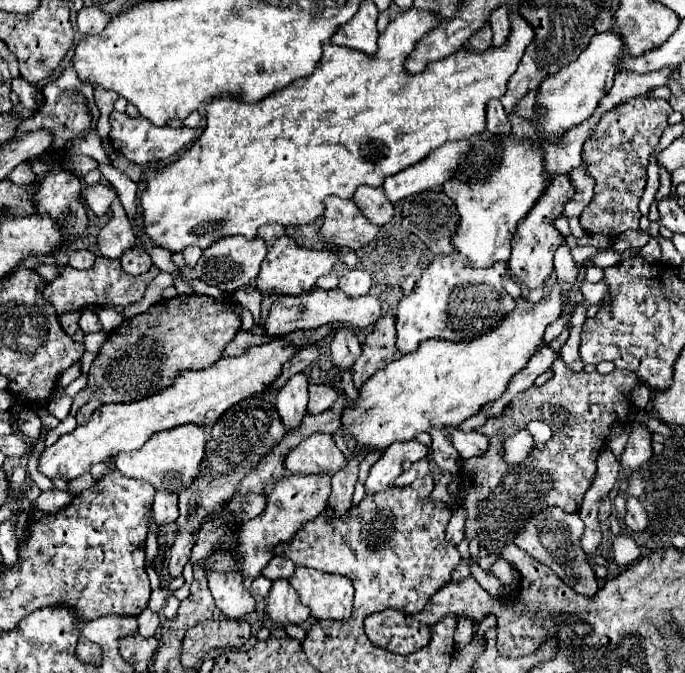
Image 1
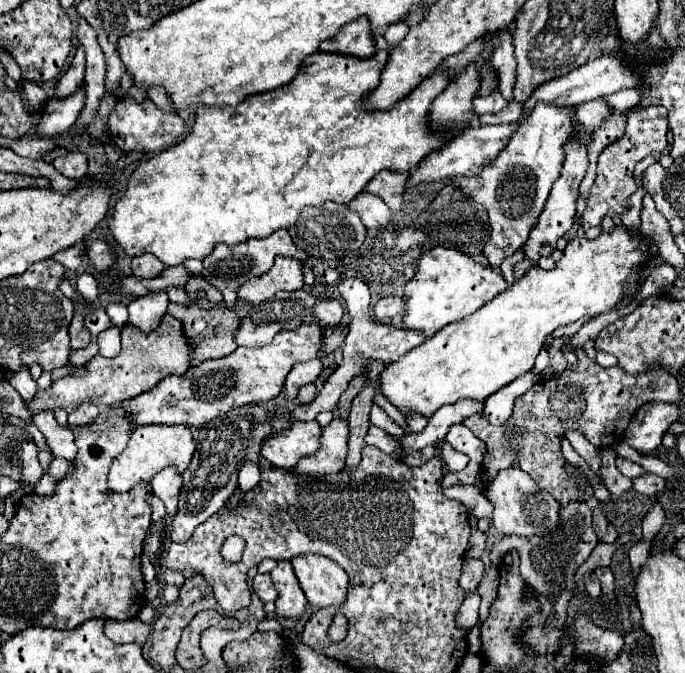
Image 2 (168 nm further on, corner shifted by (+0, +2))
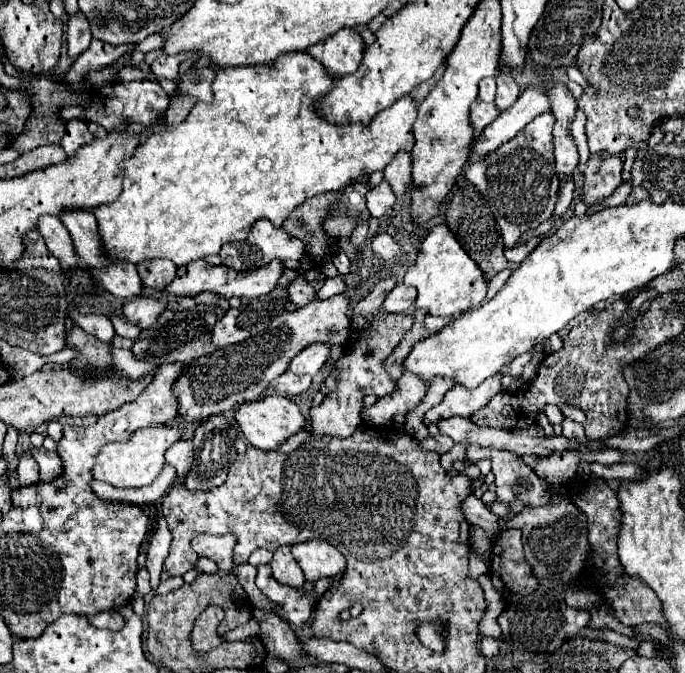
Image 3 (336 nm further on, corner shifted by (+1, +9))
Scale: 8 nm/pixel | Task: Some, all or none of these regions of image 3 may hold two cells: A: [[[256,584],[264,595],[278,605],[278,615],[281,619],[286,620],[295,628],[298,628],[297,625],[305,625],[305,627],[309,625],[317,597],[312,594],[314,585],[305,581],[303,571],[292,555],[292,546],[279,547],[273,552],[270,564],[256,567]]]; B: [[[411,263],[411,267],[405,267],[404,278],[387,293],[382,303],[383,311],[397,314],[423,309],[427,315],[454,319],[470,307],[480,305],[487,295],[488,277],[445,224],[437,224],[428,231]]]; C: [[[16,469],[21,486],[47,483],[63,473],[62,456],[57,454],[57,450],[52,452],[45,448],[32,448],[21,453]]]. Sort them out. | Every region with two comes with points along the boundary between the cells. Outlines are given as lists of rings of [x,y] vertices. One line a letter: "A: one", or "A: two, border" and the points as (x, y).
A: two, border (270, 564), (271, 574), (282, 584), (299, 589), (305, 581)
B: two, border (400, 281), (411, 286), (416, 291), (413, 308)
C: two, border (32, 450), (32, 456), (38, 465), (40, 481)

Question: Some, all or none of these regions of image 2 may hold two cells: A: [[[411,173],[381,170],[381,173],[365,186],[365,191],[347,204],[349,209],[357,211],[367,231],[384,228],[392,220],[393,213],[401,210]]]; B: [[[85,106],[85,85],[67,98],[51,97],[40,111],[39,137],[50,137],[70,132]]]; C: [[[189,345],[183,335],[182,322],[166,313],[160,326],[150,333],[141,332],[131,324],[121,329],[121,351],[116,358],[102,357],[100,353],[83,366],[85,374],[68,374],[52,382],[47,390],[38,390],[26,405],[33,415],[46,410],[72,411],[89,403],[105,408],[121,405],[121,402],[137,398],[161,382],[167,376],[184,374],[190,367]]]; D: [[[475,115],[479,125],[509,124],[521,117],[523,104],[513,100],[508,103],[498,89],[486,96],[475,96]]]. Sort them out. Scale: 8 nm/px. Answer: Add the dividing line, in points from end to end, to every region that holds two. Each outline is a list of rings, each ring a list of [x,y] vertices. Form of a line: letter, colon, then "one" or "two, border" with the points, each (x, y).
A: two, border (365, 191), (377, 195), (393, 212)
B: one
C: one
D: two, border (508, 104), (500, 111), (482, 113), (476, 117)

